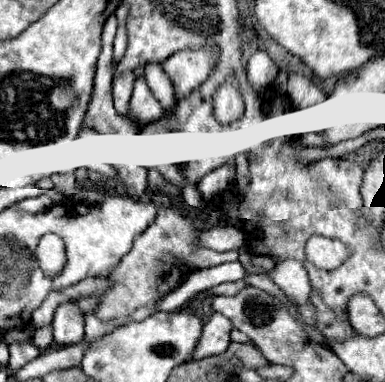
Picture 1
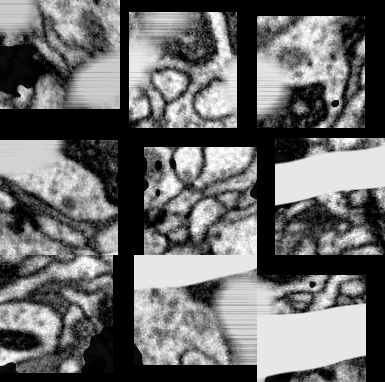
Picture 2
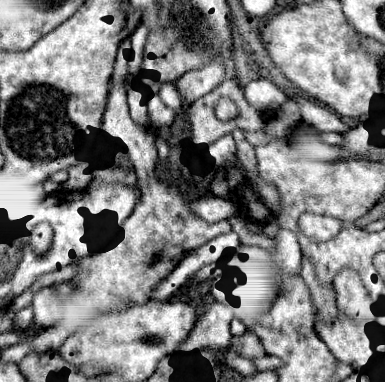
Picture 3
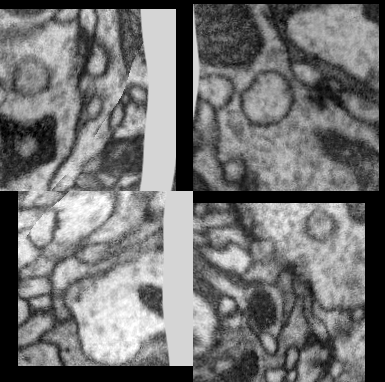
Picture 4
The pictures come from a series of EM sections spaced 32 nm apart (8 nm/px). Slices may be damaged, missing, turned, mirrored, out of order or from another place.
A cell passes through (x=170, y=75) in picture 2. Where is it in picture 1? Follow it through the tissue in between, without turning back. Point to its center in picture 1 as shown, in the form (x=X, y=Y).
(x=184, y=70)

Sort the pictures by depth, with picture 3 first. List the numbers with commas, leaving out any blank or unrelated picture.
3, 1, 2, 4

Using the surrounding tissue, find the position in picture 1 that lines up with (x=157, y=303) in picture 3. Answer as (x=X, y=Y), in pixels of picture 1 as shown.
(x=167, y=315)

